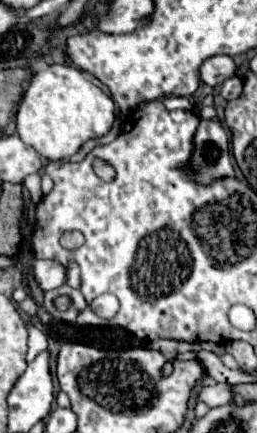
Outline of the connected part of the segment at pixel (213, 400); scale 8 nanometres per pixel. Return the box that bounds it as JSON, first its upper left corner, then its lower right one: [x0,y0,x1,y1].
[198,383,232,407]

